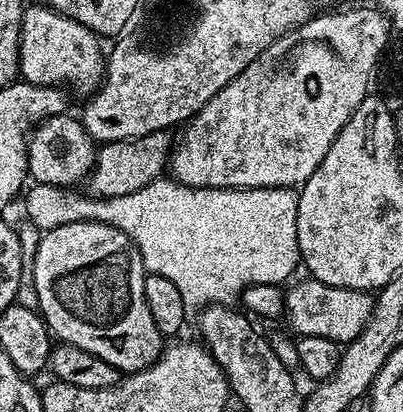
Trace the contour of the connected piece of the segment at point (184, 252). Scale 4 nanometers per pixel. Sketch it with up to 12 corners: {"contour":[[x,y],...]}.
{"contour":[[32,185],[39,231],[100,222],[188,311],[301,266],[289,186]]}

